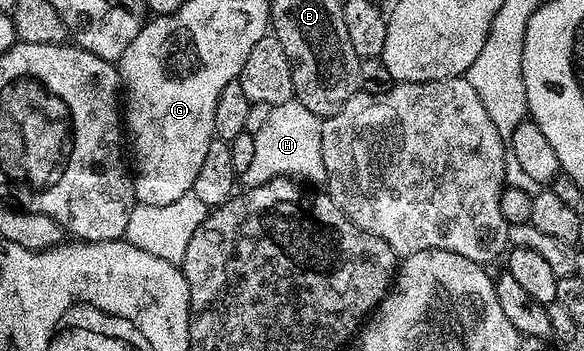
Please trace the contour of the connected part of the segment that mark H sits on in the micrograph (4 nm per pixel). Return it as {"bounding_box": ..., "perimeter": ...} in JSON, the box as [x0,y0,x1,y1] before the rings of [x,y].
{"bounding_box":[242,99,326,187],"perimeter":[[[295,99],[272,106],[266,123],[254,135],[254,159],[243,173],[242,181],[245,186],[261,185],[275,177],[299,179],[312,187],[326,182],[326,167],[322,163],[322,119]]]}

